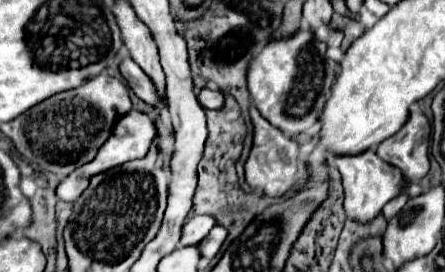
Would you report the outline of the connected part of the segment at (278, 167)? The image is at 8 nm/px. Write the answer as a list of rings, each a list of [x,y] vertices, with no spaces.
[[[250,106],[250,116],[252,116],[252,122],[254,122],[254,146],[252,146],[252,152],[246,160],[246,168],[244,168],[246,170],[246,182],[252,188],[262,188],[266,196],[280,198],[294,184],[294,178],[296,178],[296,172],[298,172],[300,146],[294,140],[286,138],[266,118],[262,118],[260,112],[254,106]]]

